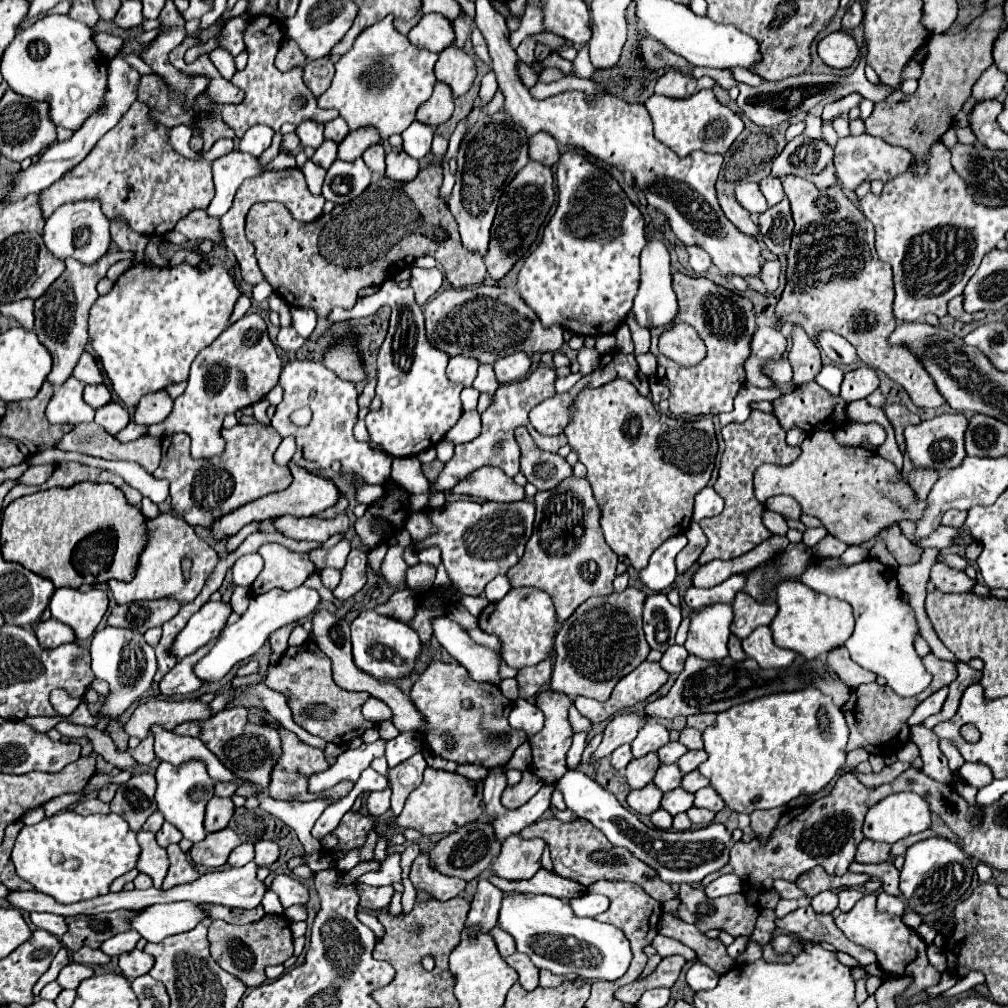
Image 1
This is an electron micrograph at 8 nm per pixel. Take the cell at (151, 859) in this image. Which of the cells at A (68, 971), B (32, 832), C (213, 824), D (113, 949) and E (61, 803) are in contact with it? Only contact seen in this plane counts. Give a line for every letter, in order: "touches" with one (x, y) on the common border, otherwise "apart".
A: apart
B: touches (139, 849)
C: apart
D: apart
E: apart

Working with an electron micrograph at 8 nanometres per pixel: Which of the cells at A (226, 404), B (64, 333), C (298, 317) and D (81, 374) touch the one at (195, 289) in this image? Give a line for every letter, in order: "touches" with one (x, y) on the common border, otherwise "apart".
A: touches (203, 348)
B: touches (88, 317)
C: apart
D: touches (99, 365)

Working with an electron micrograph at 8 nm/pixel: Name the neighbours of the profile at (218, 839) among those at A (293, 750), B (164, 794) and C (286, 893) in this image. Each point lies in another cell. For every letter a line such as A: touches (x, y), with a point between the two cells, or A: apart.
A: apart
B: touches (201, 840)
C: apart

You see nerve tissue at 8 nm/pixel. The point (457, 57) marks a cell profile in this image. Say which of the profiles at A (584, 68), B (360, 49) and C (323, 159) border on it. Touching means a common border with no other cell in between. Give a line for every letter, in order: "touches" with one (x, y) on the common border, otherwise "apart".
A: apart
B: touches (434, 68)
C: apart

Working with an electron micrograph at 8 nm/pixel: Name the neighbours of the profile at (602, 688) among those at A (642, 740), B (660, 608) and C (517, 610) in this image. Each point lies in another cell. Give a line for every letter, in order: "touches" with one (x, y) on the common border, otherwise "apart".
A: apart
B: touches (642, 622)
C: touches (552, 638)

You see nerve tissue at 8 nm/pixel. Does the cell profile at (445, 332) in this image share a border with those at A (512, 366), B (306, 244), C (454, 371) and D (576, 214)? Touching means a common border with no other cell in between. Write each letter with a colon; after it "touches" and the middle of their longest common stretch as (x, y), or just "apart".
A: touches (511, 354)
B: touches (465, 286)
C: touches (466, 357)
D: touches (534, 312)

